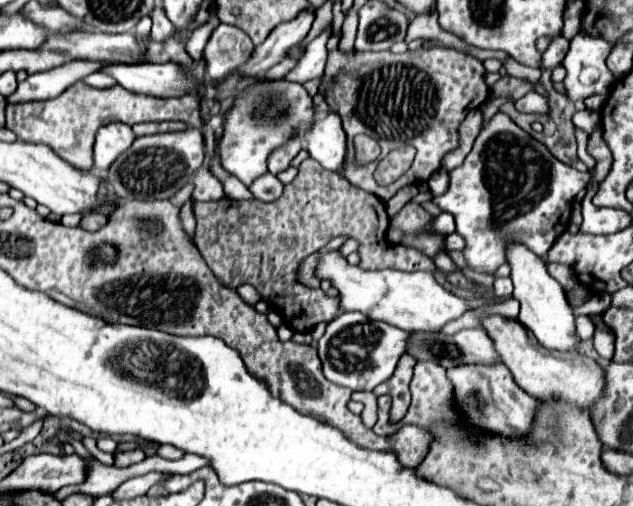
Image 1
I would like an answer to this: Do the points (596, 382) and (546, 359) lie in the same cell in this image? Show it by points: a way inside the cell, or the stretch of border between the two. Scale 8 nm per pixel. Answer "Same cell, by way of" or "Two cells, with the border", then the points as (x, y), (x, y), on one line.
Same cell, by way of (571, 379)

